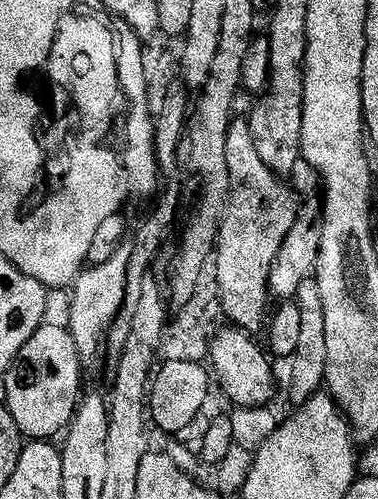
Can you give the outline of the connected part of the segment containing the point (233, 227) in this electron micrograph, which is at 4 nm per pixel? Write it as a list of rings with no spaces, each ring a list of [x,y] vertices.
[[[232,123],[225,142],[225,158],[229,161],[231,197],[227,199],[227,213],[221,222],[219,243],[213,253],[223,316],[248,334],[262,333],[269,320],[270,271],[298,218],[301,204],[295,201],[294,190],[283,185],[284,177],[261,158],[250,123]]]

